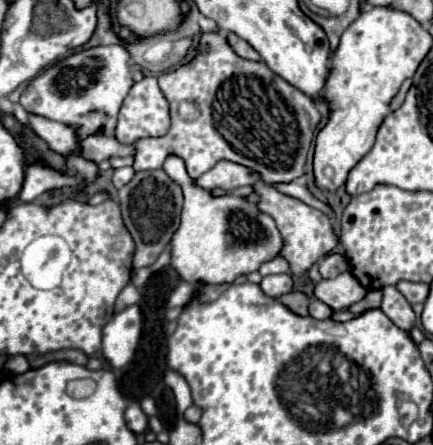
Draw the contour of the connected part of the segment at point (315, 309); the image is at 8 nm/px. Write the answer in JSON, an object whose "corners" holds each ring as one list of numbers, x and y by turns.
{"corners":[[312,300,312,302,310,302,310,316,312,316,312,318,326,320,326,318,330,318,332,314,334,314,334,310,332,310,330,306,326,306,324,302,320,302,320,300]]}

